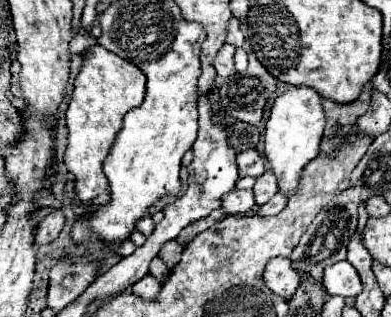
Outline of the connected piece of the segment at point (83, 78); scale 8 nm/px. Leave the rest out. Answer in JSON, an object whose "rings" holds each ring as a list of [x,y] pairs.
{"rings":[[[101,45],[87,47],[81,57],[83,67],[75,79],[75,89],[67,107],[69,145],[65,151],[65,165],[75,175],[77,199],[91,201],[109,187],[103,173],[103,161],[123,129],[125,113],[135,109],[145,97],[145,75],[139,67],[103,49]]]}

